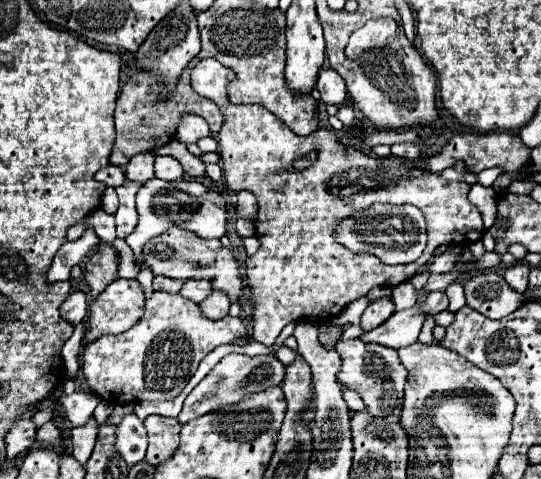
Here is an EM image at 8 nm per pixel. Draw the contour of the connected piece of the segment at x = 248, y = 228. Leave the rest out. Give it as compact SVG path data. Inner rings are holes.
M238 219L238 221L236 221L236 233L238 233L238 237L242 237L242 239L256 235L254 223L252 223L252 221L246 221L246 219Z

